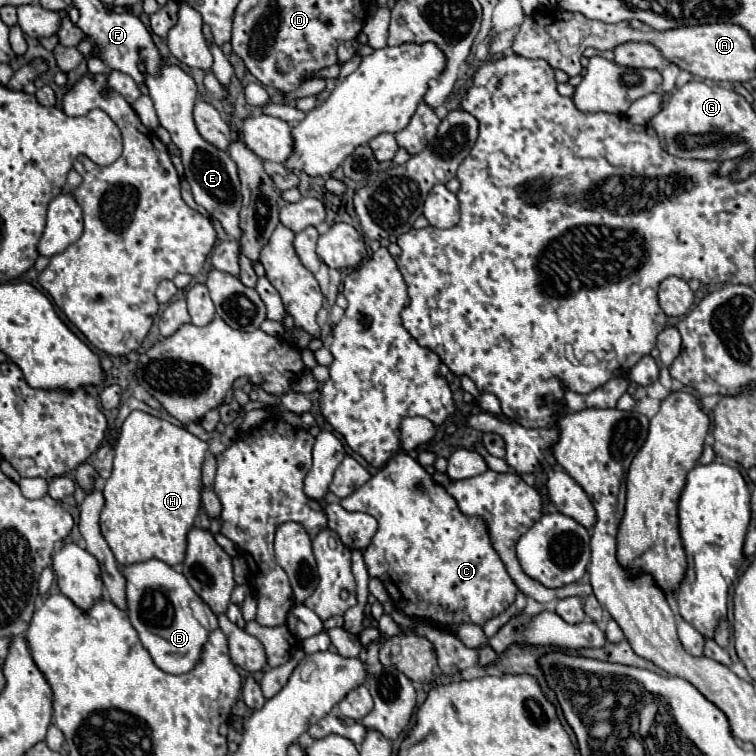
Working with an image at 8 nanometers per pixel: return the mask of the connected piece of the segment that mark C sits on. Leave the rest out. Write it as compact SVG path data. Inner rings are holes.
M407 453L391 457L383 469L363 487L343 497L339 505L347 511L365 511L377 519L379 529L365 551L365 565L371 577L383 581L393 607L405 615L425 617L443 627L453 623L485 625L487 619L503 613L515 601L517 587L509 573L505 573L505 565L501 565L497 553L493 553L485 523L477 521L477 517L465 517L457 505L453 505L453 497L449 497L441 485L433 485L433 477Z

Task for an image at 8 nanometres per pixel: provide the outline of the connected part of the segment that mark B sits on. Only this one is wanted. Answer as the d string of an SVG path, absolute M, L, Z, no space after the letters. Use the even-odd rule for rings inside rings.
M149 559L143 563L133 563L119 567L125 577L125 595L127 595L127 613L131 625L135 627L143 647L149 651L153 663L167 673L187 673L197 665L197 657L201 657L201 645L209 631L217 629L217 617L203 603L203 599L191 589L187 579L169 567L163 561ZM191 601L197 601L207 617L207 627L193 615Z

